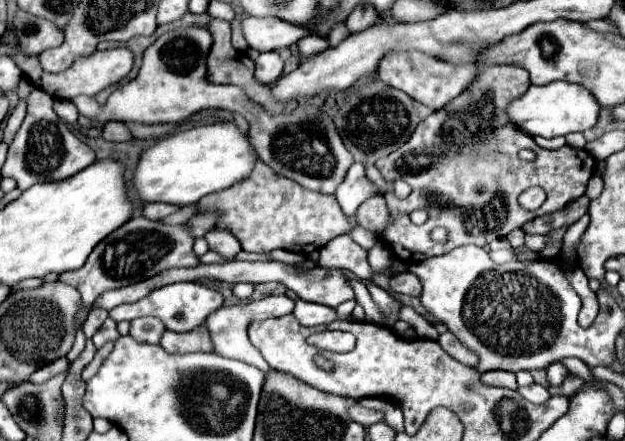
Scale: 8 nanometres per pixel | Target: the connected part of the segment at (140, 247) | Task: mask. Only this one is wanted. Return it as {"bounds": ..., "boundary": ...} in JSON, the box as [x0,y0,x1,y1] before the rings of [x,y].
{"bounds":[59,217,199,325],"boundary":[[[135,217],[135,219],[127,221],[123,227],[119,227],[117,231],[113,231],[109,237],[105,237],[91,251],[91,255],[87,257],[87,261],[81,269],[61,273],[59,281],[75,287],[81,293],[83,307],[79,309],[79,313],[75,317],[77,325],[81,325],[101,293],[105,293],[109,289],[127,287],[131,283],[139,283],[165,269],[195,267],[195,265],[199,265],[199,261],[197,261],[197,255],[193,253],[193,239],[183,225],[169,227],[159,221]]]}

